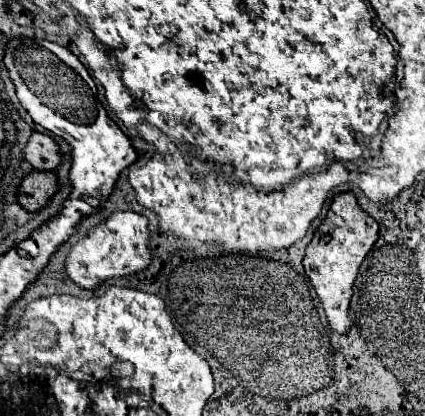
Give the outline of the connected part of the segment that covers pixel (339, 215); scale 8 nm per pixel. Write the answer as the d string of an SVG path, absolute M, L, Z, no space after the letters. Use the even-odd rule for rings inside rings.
M344 192L344 194L334 196L334 202L332 202L326 218L322 220L322 224L314 232L312 242L306 248L306 256L304 256L306 276L310 278L316 294L322 302L322 308L326 312L330 328L338 334L346 334L352 326L352 320L350 320L350 298L354 292L352 286L358 276L360 264L364 262L366 254L370 252L370 248L374 246L376 240L378 240L376 220L370 218L358 206L356 196L352 192Z

